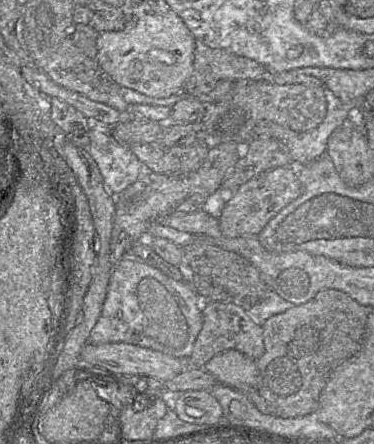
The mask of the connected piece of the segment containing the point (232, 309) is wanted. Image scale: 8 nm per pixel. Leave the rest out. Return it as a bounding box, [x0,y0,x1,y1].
[191,301,264,368]

